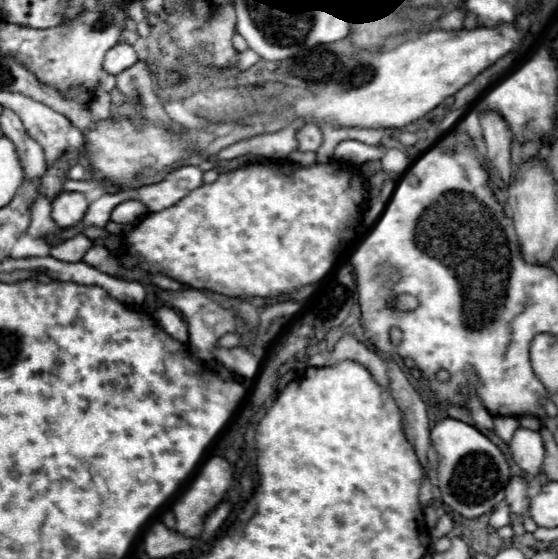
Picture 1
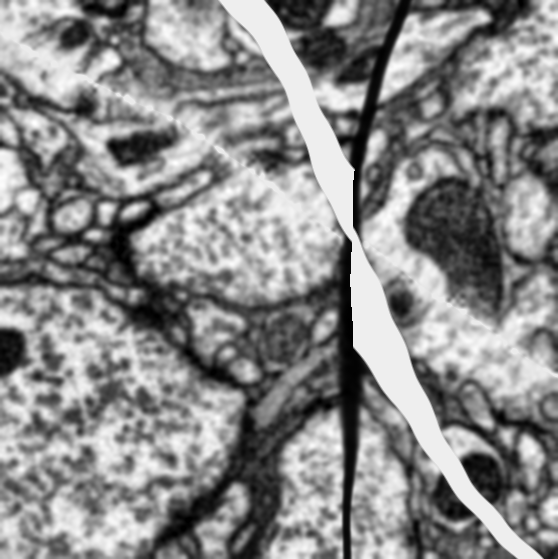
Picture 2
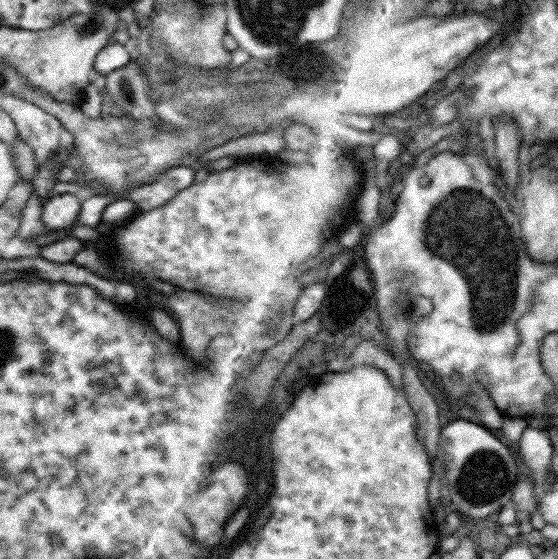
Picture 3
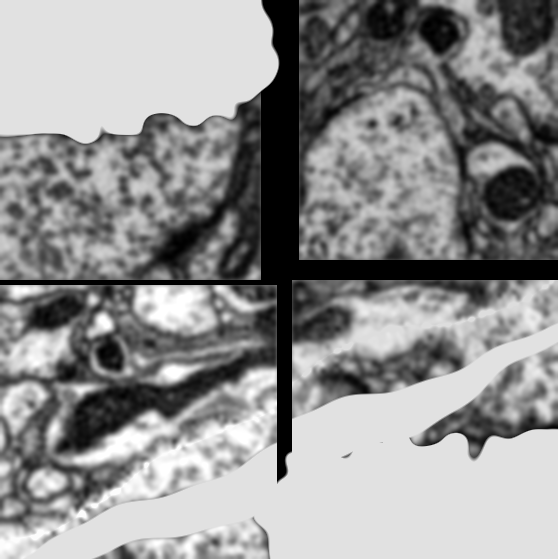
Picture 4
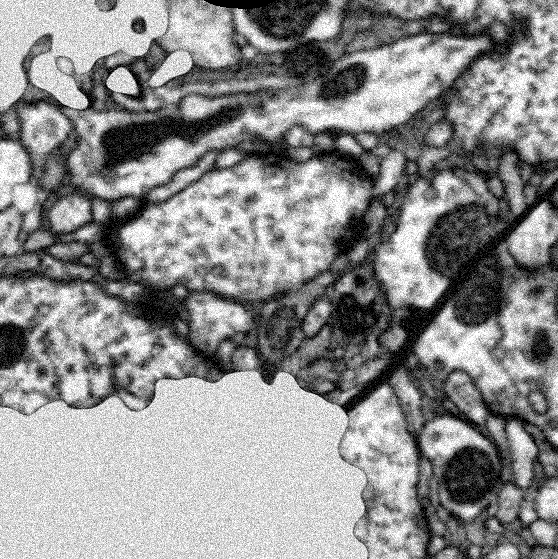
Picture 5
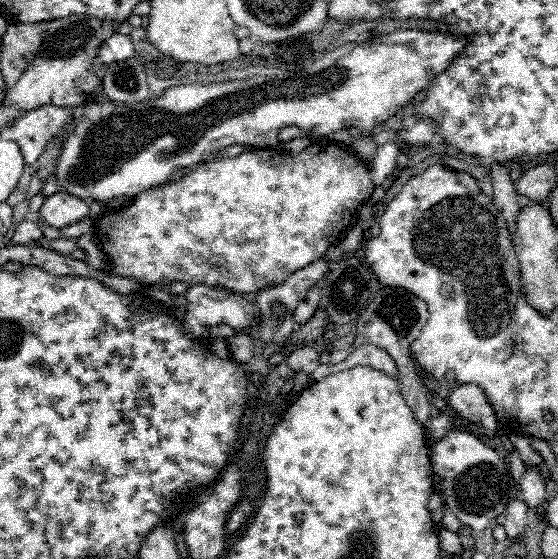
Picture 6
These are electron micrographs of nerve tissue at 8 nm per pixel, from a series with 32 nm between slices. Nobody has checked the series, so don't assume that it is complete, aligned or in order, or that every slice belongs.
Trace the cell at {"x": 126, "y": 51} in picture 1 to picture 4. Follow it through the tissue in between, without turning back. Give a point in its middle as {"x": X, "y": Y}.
{"x": 103, "y": 324}

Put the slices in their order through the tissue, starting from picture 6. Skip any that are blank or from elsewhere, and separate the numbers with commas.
6, 4, 5, 2, 3, 1

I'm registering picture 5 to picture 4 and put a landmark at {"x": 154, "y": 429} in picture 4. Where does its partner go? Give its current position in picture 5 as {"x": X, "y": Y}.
{"x": 176, "y": 160}

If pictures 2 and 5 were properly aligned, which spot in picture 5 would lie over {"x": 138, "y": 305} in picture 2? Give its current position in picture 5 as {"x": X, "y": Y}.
{"x": 136, "y": 300}

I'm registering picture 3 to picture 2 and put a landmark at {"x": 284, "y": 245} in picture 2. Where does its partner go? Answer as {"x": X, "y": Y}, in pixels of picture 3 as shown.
{"x": 273, "y": 239}

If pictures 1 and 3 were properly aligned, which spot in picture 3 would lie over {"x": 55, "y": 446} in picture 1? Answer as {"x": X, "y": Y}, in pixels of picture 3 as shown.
{"x": 43, "y": 444}

